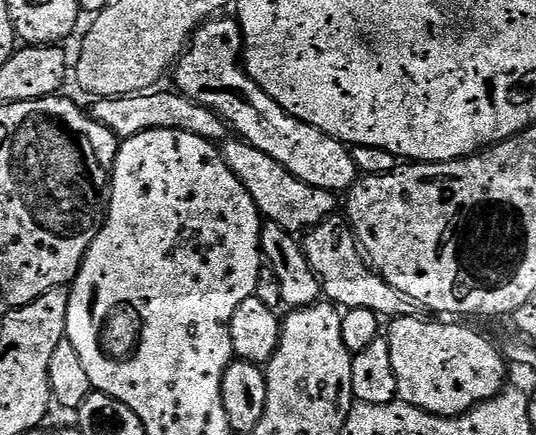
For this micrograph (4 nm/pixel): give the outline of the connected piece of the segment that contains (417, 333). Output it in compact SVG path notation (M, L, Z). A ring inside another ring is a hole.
M397 316L386 328L399 403L421 408L435 416L461 416L504 391L504 375L509 365L499 347L495 348L482 333L463 328L460 325L463 323L439 324L436 321L439 319L424 319Z

